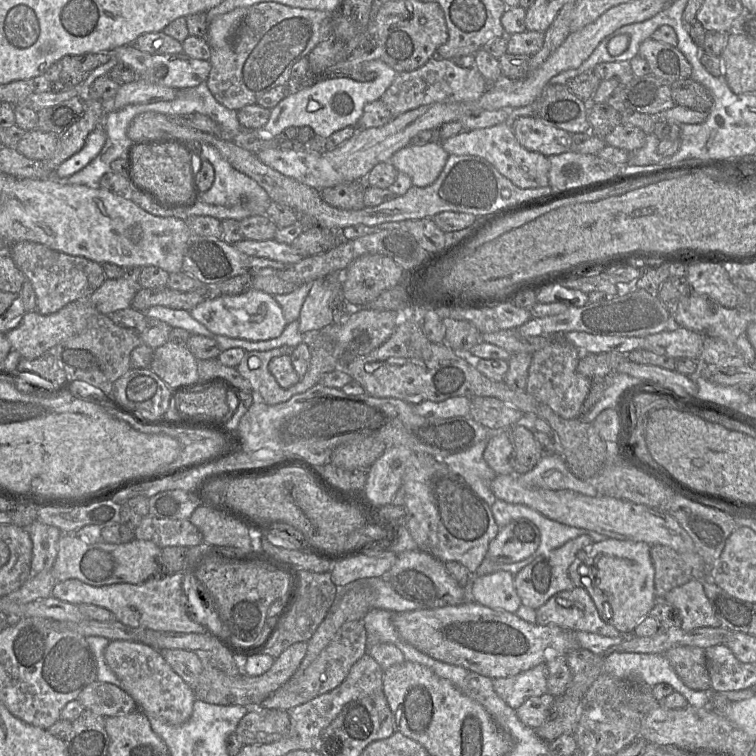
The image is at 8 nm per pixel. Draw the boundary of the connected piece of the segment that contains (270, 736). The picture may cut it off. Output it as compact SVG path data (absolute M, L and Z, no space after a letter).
M255 707L243 717L234 734L244 746L264 745L281 740L289 730L287 711Z

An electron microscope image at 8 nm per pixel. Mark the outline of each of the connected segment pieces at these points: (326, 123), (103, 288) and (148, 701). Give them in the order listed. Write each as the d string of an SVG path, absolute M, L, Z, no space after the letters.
M379 60L366 62L363 65L363 72L364 75L375 73L375 78L369 82L357 82L350 78L338 77L318 81L299 91L292 91L271 110L269 120L264 127L249 131L258 131L262 138L277 138L286 128L308 126L313 129L316 137L327 139L346 127L356 127L365 105L380 100L398 74Z
M124 277L105 279L89 299L97 313L109 315L131 307L133 298L139 289L138 282L129 282Z
M114 640L105 649L105 661L145 715L178 726L186 723L192 713L196 696L193 689L165 661L162 652L143 643Z

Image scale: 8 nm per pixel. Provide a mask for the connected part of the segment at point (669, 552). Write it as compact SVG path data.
M650 545L650 557L655 570L655 595L658 600L672 589L694 579L693 571L681 555L665 545Z

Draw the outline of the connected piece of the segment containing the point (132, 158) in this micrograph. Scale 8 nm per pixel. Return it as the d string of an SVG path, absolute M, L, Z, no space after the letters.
M133 143L127 153L129 180L151 190L169 205L184 205L195 198L191 155L176 144Z

